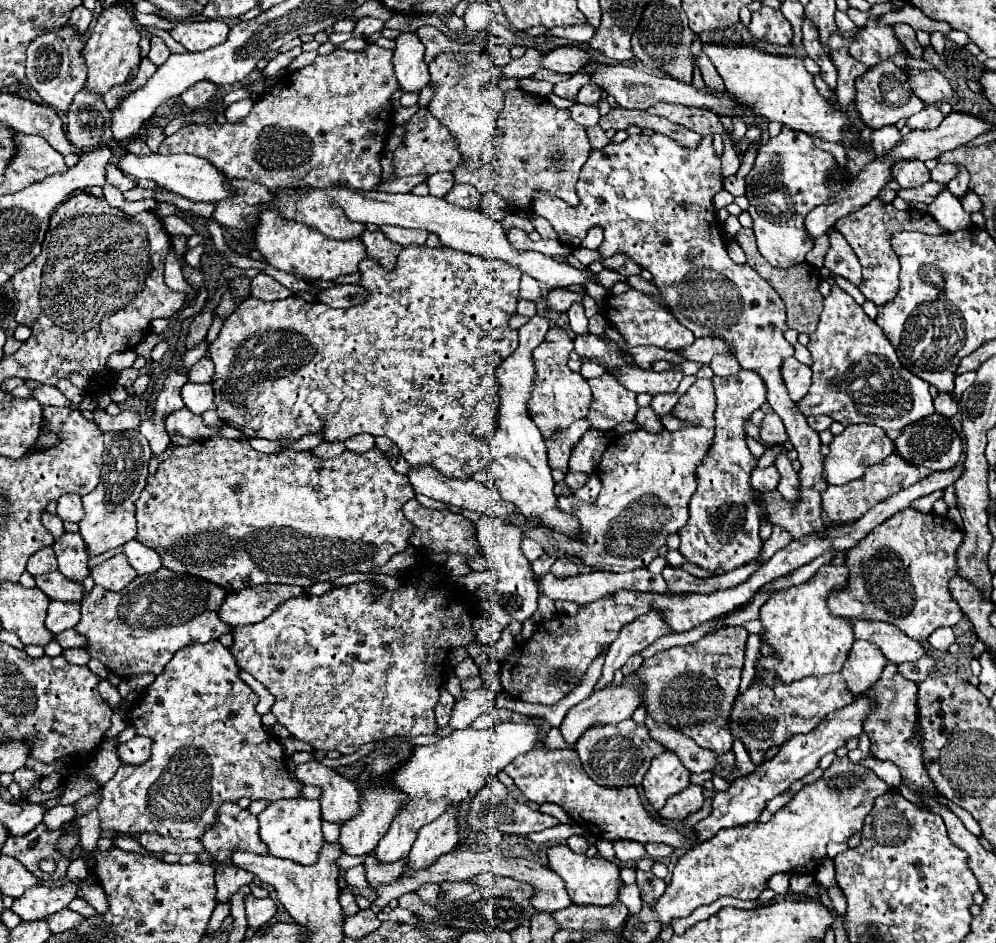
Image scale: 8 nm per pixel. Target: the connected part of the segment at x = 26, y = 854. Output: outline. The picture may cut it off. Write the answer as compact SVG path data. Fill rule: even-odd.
M40 823L36 829L32 829L30 833L22 835L22 837L8 837L2 853L18 859L22 865L26 865L28 871L36 873L36 877L40 877L42 881L58 881L64 879L64 873L70 865L68 859L64 859L56 849L54 843L60 835L58 831L46 831L46 827ZM42 859L54 859L56 861L56 871L54 873L44 873L40 869L40 861Z

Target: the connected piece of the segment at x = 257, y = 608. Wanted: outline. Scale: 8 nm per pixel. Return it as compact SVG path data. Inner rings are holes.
M266 583L266 585L244 587L244 589L228 593L218 615L224 623L228 623L232 627L252 625L252 623L264 621L284 601L288 601L292 597L300 597L300 595L304 597L306 591L302 587L294 587L294 585Z

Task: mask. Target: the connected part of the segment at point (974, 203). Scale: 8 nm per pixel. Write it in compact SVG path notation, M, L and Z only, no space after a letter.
M968 191L966 197L960 199L960 203L962 203L964 211L968 211L968 213L972 213L972 211L980 211L980 199L978 199L976 193L972 193L972 191Z

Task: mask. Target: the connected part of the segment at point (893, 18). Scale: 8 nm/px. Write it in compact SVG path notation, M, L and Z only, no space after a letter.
M906 3L906 5L902 7L902 11L896 11L896 13L890 11L890 13L882 15L880 21L882 21L882 23L888 23L888 25L890 25L890 23L908 23L910 27L922 29L922 31L928 31L928 33L940 31L940 27L942 27L942 23L924 17L924 13L922 13L920 9L916 9L914 5L910 5L910 3Z

